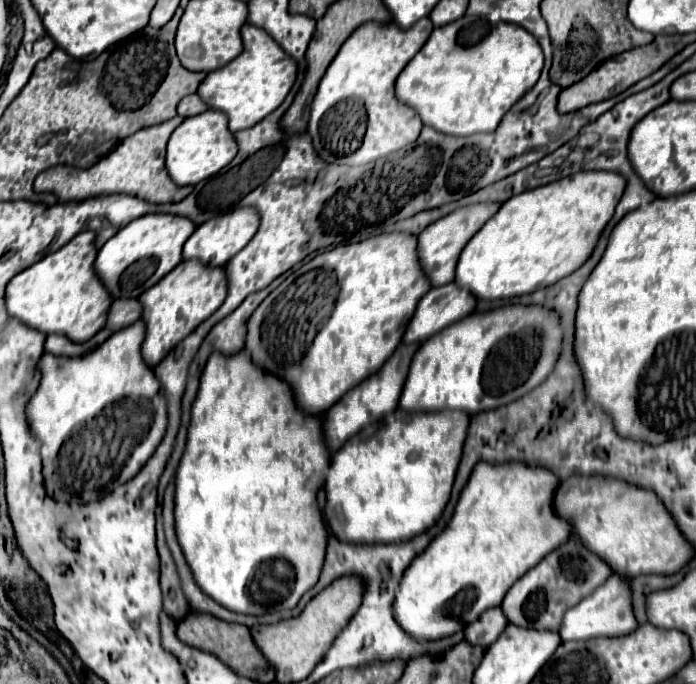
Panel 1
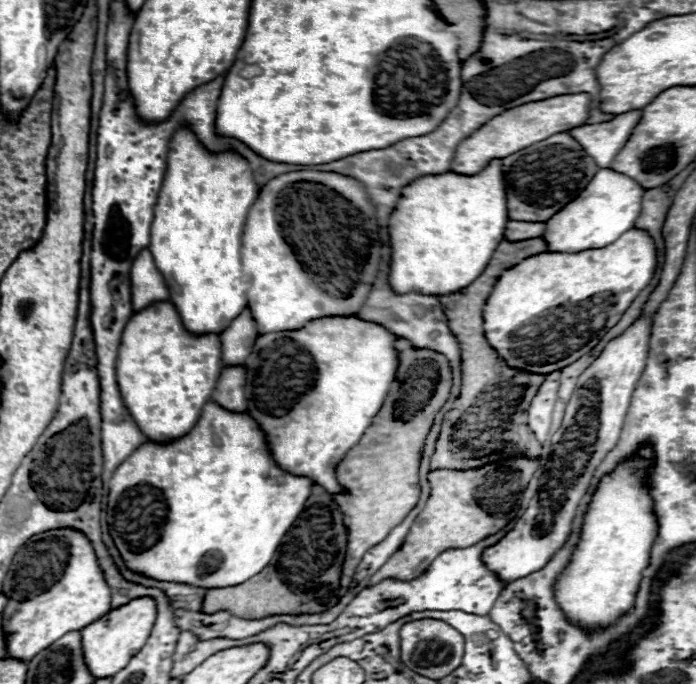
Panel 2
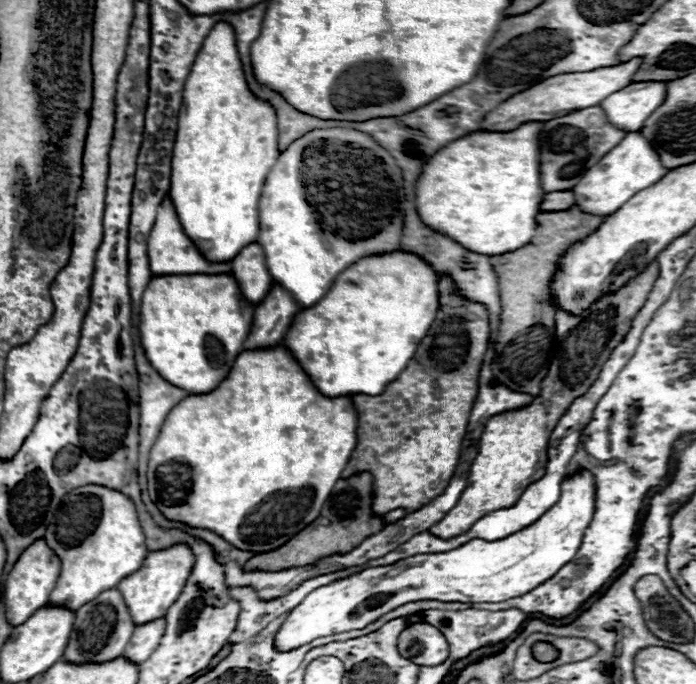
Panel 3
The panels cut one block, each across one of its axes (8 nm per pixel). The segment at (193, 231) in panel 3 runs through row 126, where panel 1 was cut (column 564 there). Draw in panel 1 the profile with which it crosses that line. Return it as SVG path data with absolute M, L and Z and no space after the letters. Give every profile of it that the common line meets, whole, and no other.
M584 170L512 196L462 250L456 282L478 300L522 296L556 284L590 258L624 188L626 180L620 174Z

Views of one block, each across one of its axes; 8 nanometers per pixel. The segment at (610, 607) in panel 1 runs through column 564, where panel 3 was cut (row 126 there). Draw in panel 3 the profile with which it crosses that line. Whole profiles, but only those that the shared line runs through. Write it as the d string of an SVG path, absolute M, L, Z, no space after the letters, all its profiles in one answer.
M632 82L628 88L608 96L600 108L606 112L608 122L624 132L636 132L642 122L664 102L664 82Z

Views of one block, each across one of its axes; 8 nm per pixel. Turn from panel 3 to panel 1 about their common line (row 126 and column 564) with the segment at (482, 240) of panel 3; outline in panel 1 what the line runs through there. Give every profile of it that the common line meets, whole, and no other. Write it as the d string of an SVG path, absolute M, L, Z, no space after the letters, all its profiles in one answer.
M478 462L466 488L462 490L450 524L420 556L414 558L412 566L400 580L394 602L394 616L400 626L416 640L436 640L464 630L484 610L500 606L508 588L548 552L564 544L572 534L568 520L560 520L560 516L552 512L552 496L556 494L556 488L556 474L540 464Z

